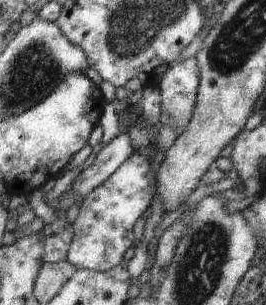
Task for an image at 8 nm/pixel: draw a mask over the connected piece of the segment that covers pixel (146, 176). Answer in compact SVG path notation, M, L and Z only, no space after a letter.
M135 151L101 186L92 190L92 193L84 198L80 204L77 219L72 224L74 237L70 242L66 256L66 260L76 269L105 272L119 265L124 265L123 259L128 259L136 240L133 226L139 218L146 217L151 208L151 199L154 197L151 184L152 170L150 158L141 156Z

